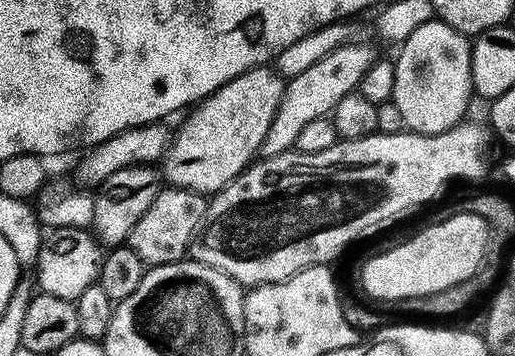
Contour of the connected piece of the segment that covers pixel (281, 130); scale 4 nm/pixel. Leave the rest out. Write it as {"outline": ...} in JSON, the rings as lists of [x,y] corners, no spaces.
{"outline":[[[347,43],[340,46],[336,51],[332,51],[332,55],[324,55],[324,59],[317,61],[313,67],[307,67],[300,75],[289,78],[285,82],[286,90],[282,96],[280,107],[276,111],[276,119],[272,119],[272,127],[268,129],[268,135],[264,139],[260,150],[262,157],[275,157],[281,153],[291,152],[294,149],[296,138],[300,136],[300,130],[311,119],[331,116],[336,103],[340,103],[340,99],[344,99],[344,95],[357,90],[360,79],[364,79],[364,71],[368,71],[368,67],[372,67],[372,63],[376,60],[376,53],[374,53],[374,49],[370,45],[354,44]]]}

